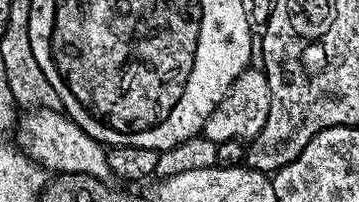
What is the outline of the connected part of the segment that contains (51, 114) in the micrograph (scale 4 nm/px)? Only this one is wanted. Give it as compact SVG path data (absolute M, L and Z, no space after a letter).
M35 108L22 115L16 120L17 147L22 149L22 153L29 160L42 165L47 173L71 172L92 175L105 181L111 179L106 148L99 141L92 139L76 121L52 108Z

